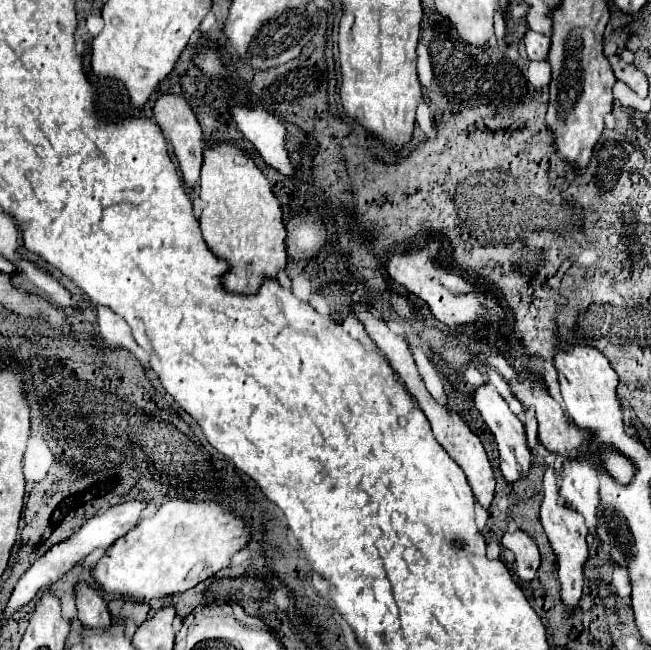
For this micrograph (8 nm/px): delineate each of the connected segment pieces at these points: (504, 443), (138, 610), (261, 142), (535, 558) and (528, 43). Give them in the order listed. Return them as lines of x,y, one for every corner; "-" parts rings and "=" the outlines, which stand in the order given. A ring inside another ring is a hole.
483,384
479,386
475,392
473,392
473,398
475,398
475,406
477,410
481,412
485,424
491,428
495,440
497,440
497,448
499,448
499,468
503,472
503,478
509,482
509,484
515,484
517,480
525,478
527,472
531,470
531,460
533,460
533,452
527,444
527,434
525,434
525,428
521,424
521,420
509,410
507,402
499,396
497,388
493,384
=
113,600
109,602
109,612
127,622
127,620
133,620
137,626
147,620
149,616
149,604
141,604
141,602
123,602
123,600
=
233,106
231,114
243,136
253,142
269,166
283,172
285,176
295,174
295,168
285,152
285,124
279,122
279,118
265,110
243,110
239,106
=
515,528
515,530
505,532
501,542
507,550
515,554
517,576
521,580
533,580
539,568
539,548
535,540
529,534
525,534
521,528
=
529,30
525,34
523,42
525,42
525,48
527,48
529,60
537,60
537,62
547,60
547,54
549,54
549,48
551,48
551,38
547,38
545,34

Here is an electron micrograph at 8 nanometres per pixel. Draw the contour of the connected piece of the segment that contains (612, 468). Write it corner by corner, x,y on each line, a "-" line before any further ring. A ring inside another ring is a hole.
603,448
599,458
605,464
605,470
617,480
617,482
631,482
633,478
633,468
631,462
627,462
627,458
623,458
621,454
617,454
611,448

